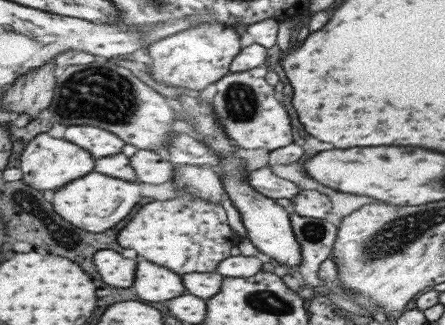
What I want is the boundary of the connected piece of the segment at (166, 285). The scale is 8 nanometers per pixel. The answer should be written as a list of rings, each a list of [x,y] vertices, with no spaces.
[[[140,260],[134,288],[144,300],[152,300],[152,302],[171,301],[176,296],[179,297],[188,293],[182,278],[180,273],[168,270],[168,267],[164,268],[164,266],[156,266],[154,262]]]

